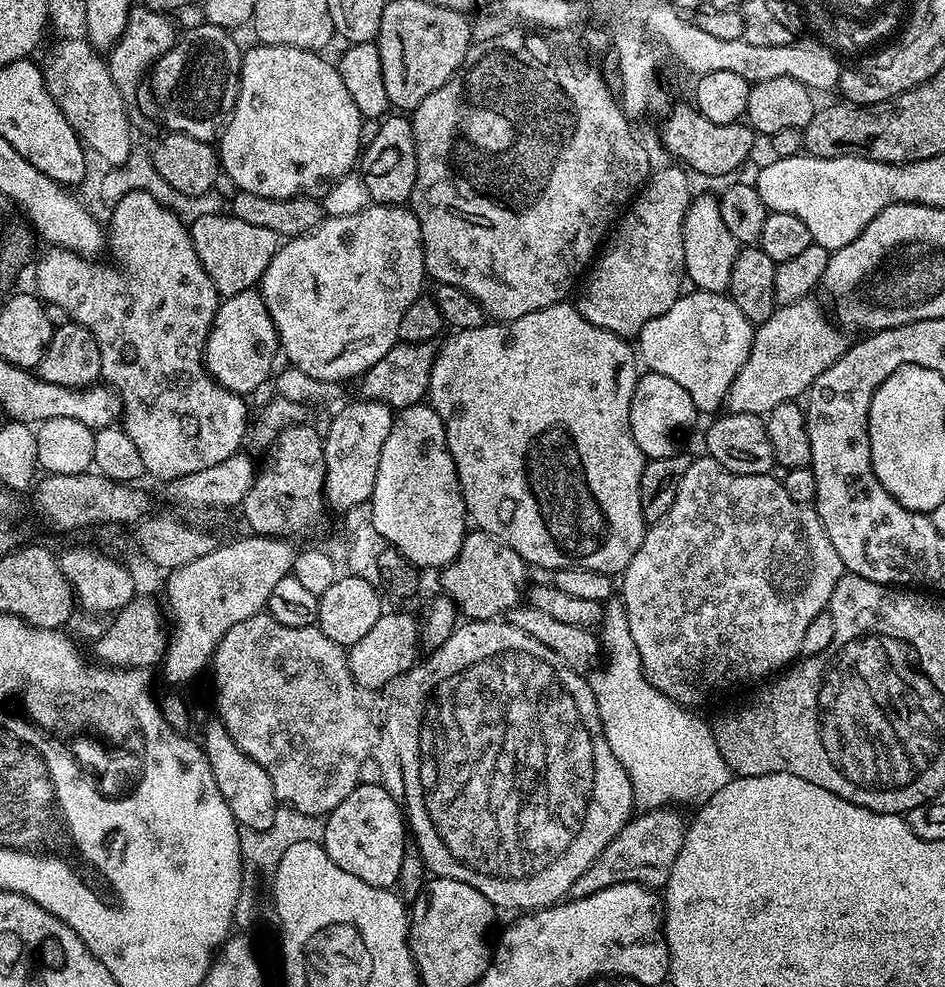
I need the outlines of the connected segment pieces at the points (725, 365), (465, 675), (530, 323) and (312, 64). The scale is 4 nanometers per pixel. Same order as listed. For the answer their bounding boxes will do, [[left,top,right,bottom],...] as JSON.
[[638,290,753,413],[382,619,634,910],[426,302,646,574],[218,43,362,200]]

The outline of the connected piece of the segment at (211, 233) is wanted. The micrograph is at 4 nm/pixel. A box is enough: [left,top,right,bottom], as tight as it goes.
[190,214,282,297]

